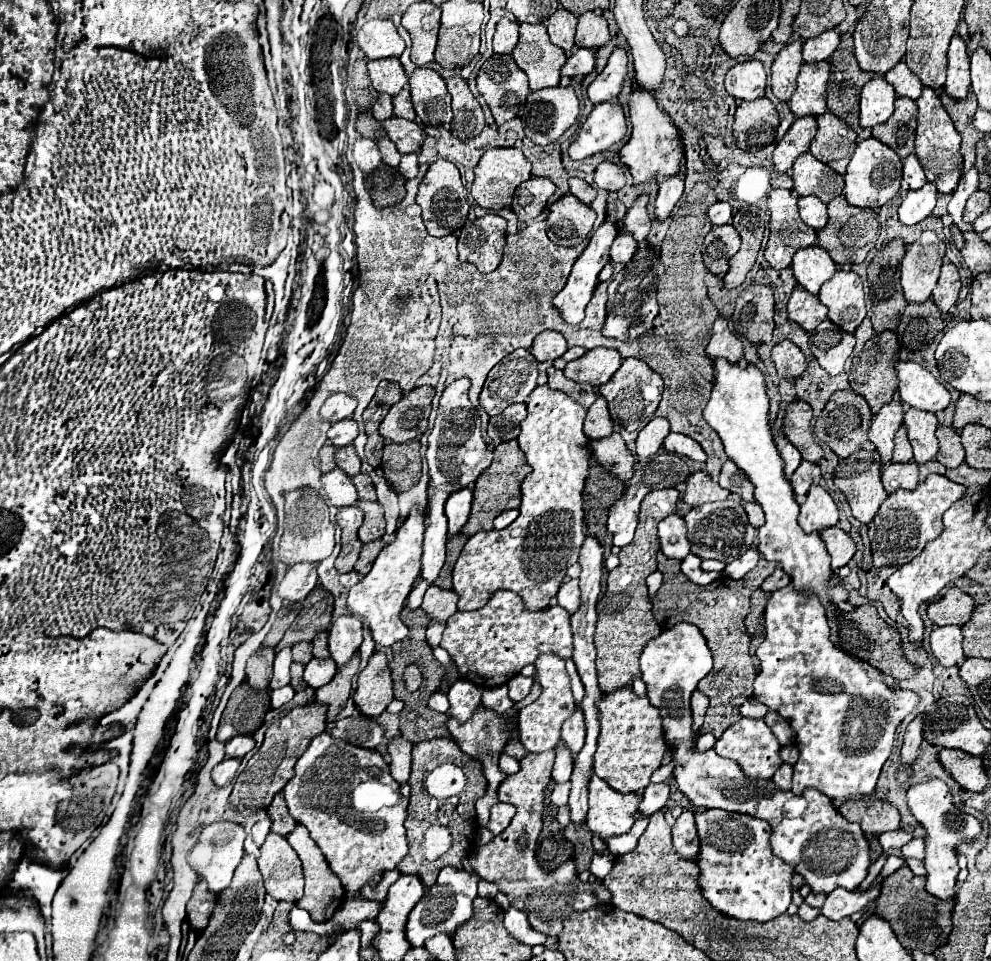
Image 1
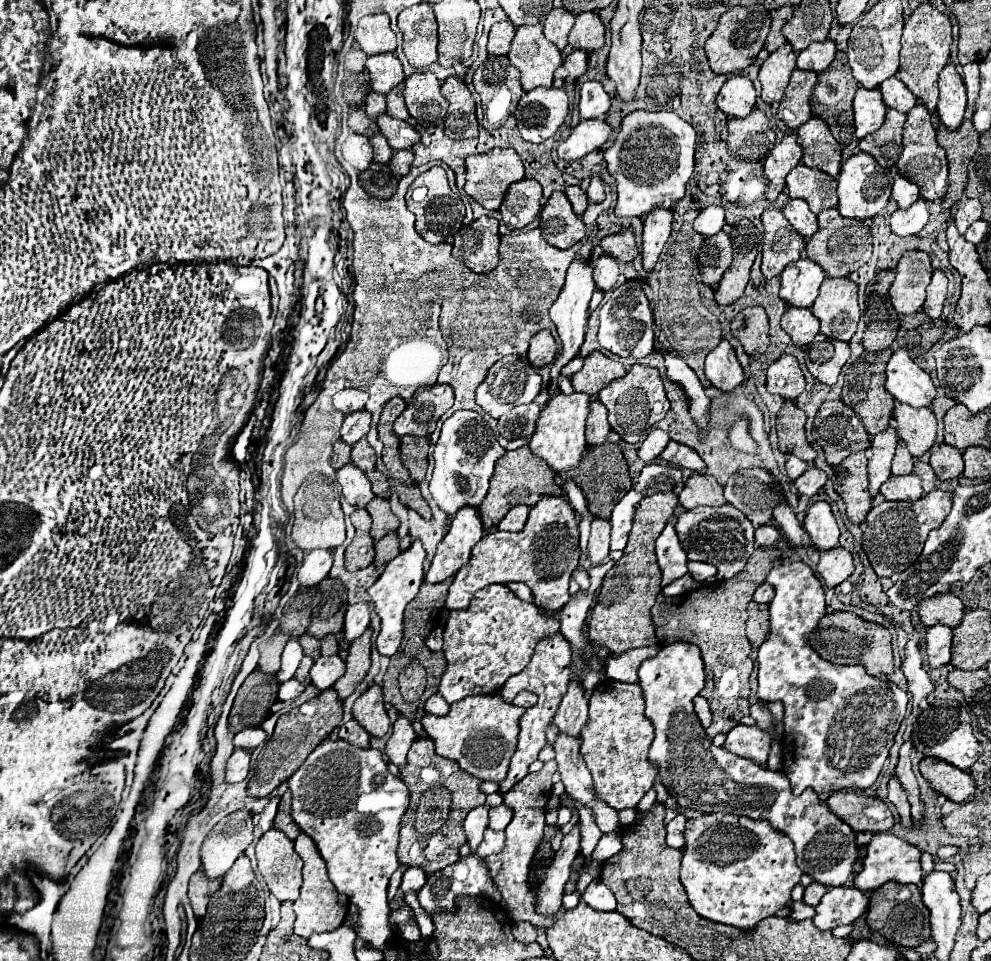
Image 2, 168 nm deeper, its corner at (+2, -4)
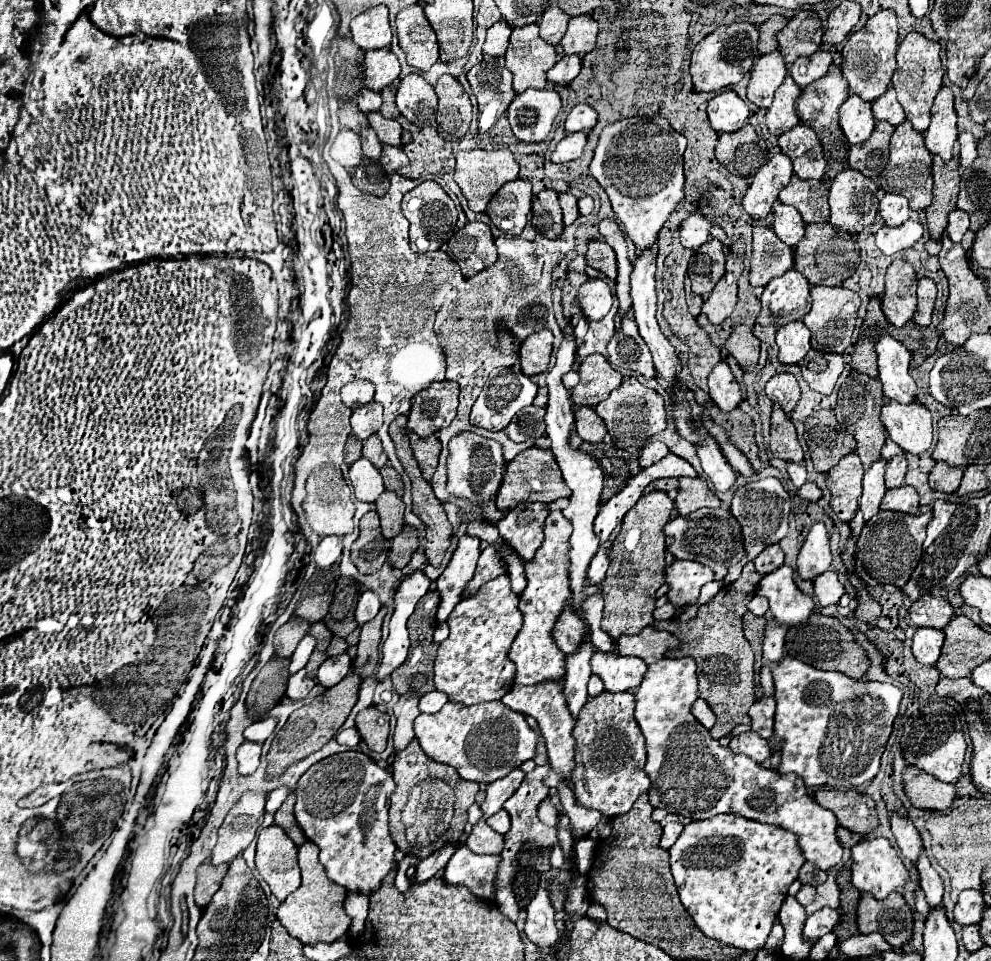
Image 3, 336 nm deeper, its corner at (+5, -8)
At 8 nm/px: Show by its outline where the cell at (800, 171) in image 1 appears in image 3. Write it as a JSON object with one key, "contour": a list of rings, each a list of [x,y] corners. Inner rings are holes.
{"contour":[[[797,176],[779,192],[779,200],[783,204],[795,206],[805,224],[811,222],[825,222],[829,218],[829,204],[827,204],[829,188],[823,180],[801,180]]]}

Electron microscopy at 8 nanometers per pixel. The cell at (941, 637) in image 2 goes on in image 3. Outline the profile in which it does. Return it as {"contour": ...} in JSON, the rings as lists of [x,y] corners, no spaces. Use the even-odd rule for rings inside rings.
{"contour":[[[919,628],[913,636],[913,656],[919,664],[935,666],[941,656],[943,632],[935,628]]]}

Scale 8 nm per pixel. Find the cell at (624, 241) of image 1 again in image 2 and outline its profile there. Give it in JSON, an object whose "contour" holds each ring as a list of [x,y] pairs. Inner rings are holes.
{"contour":[[[602,254],[594,262],[594,284],[598,290],[602,290],[602,292],[614,290],[618,276],[620,276],[618,262],[614,258],[608,258],[608,254]]]}

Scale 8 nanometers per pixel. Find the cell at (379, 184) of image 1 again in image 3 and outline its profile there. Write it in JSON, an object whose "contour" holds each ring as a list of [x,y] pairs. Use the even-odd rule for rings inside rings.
{"contour":[[[363,158],[363,162],[353,170],[353,184],[367,194],[385,196],[389,190],[389,174],[381,168],[379,162]]]}

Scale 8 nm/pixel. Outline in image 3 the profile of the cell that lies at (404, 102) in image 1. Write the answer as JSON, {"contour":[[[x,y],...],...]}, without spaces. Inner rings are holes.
{"contour":[[[395,80],[393,84],[389,84],[383,92],[381,92],[381,96],[383,96],[383,104],[381,104],[381,114],[385,116],[385,118],[399,118],[399,110],[397,110],[397,106],[395,106],[395,92],[397,92],[397,88],[399,88],[399,80]]]}

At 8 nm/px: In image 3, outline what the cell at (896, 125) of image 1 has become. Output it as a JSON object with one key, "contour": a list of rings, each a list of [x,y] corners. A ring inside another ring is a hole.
{"contour":[[[875,122],[871,138],[863,144],[855,144],[849,150],[849,166],[863,172],[869,178],[879,176],[889,160],[889,140],[893,136],[893,126],[887,122]]]}

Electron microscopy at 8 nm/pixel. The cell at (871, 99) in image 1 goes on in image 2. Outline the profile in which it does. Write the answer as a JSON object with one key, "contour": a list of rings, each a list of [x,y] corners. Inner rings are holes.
{"contour":[[[858,88],[856,96],[854,96],[854,128],[856,128],[856,136],[864,138],[872,132],[876,132],[886,116],[886,106],[880,98],[880,90],[866,90],[866,88]]]}

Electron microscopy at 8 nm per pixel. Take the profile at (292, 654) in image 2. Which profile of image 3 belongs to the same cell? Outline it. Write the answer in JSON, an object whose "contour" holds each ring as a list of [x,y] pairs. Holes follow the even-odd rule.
{"contour":[[[305,636],[299,644],[297,644],[297,648],[295,648],[295,652],[293,652],[293,656],[291,656],[291,664],[289,664],[289,674],[295,674],[295,672],[299,672],[305,664],[307,664],[307,660],[309,660],[309,656],[311,656],[311,652],[315,650],[315,638],[313,636]]]}

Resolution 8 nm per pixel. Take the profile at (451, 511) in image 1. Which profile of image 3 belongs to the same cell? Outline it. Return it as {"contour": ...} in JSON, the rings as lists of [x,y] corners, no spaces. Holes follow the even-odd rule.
{"contour":[[[465,534],[457,540],[457,548],[449,564],[445,566],[443,574],[435,580],[437,590],[441,594],[441,604],[436,614],[439,623],[447,622],[455,604],[461,602],[461,592],[475,574],[479,552],[481,552],[481,540],[477,536]]]}

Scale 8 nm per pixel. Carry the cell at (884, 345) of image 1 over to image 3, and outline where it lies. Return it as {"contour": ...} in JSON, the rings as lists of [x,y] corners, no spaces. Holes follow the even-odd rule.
{"contour":[[[851,370],[851,374],[843,380],[841,388],[839,388],[839,398],[837,398],[837,420],[841,420],[843,428],[847,428],[855,440],[857,440],[857,454],[863,462],[865,468],[871,466],[871,462],[875,462],[881,456],[883,444],[885,444],[885,426],[879,420],[881,416],[881,408],[885,406],[885,396],[881,392],[881,382],[879,378],[869,378],[867,374],[857,374],[855,370]]]}

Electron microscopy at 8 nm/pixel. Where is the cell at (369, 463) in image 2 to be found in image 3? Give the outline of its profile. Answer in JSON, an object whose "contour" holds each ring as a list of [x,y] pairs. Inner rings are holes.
{"contour":[[[375,434],[369,440],[365,440],[361,456],[367,458],[369,462],[373,462],[373,466],[377,466],[377,468],[381,468],[381,466],[387,464],[387,456],[385,456],[385,452],[381,448],[381,440]]]}

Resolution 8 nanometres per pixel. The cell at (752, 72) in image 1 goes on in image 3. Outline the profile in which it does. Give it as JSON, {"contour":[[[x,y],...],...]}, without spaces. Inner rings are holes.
{"contour":[[[723,90],[713,100],[709,100],[707,114],[713,130],[719,134],[737,132],[749,122],[749,108],[733,90]]]}

